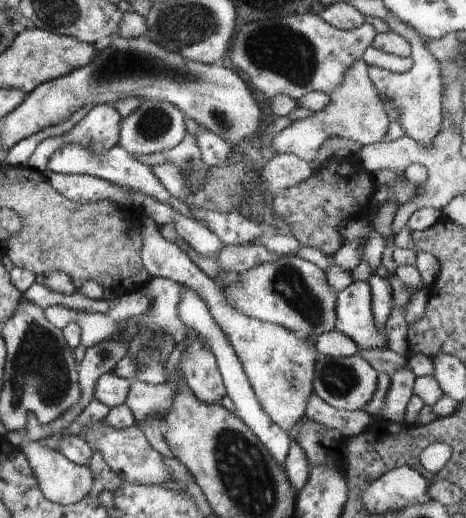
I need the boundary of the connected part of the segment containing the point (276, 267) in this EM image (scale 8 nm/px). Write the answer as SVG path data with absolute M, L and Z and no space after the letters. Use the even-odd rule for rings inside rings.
M280 255L273 262L253 266L239 273L237 286L229 284L224 298L241 314L283 326L298 338L311 338L335 331L337 292L327 284L327 274L319 266L296 256Z

